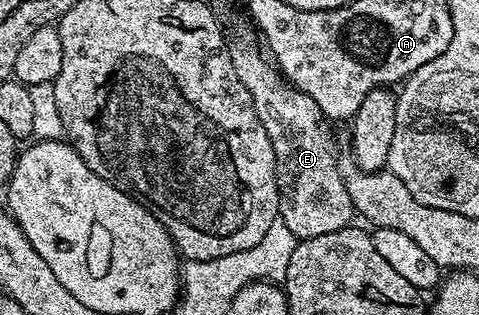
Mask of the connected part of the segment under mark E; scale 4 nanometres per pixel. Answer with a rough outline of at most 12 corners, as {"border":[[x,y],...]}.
{"border":[[263,52],[229,55],[275,148],[279,220],[299,240],[354,221],[321,110]]}

